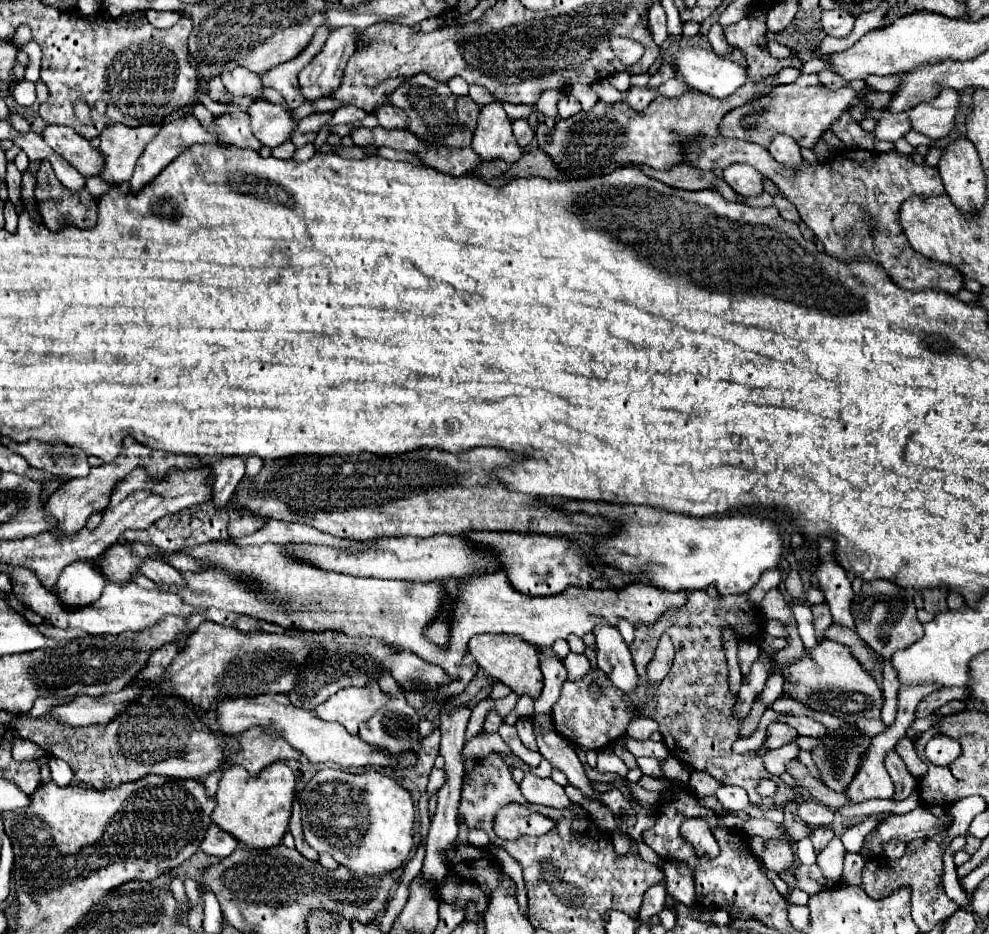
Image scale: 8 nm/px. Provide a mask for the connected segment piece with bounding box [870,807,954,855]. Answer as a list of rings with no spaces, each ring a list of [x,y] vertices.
[[[916,807],[910,813],[904,815],[890,815],[886,821],[874,831],[872,835],[872,855],[882,853],[882,843],[888,843],[892,839],[900,839],[904,843],[910,843],[914,839],[928,839],[938,837],[942,831],[946,831],[952,825],[952,815],[936,817],[924,807]]]

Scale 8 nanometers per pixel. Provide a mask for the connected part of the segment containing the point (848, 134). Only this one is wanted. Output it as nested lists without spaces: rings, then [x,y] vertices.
[[[846,111],[844,114],[840,115],[838,123],[834,123],[834,133],[838,137],[842,137],[844,145],[846,147],[858,147],[858,149],[868,149],[868,151],[894,151],[894,143],[890,141],[876,141],[874,135],[870,135],[868,131],[864,131],[856,119],[851,117]]]

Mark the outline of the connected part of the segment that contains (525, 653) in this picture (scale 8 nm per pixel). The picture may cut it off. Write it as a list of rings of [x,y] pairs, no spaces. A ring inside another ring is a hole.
[[[474,635],[468,643],[468,651],[476,659],[478,667],[482,667],[490,677],[508,685],[514,693],[538,697],[542,691],[542,671],[536,655],[536,647],[526,643],[516,635]]]

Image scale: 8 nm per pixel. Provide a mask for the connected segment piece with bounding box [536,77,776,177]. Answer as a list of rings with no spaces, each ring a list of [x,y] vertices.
[[[768,77],[762,83],[748,79],[732,97],[714,99],[706,93],[692,91],[680,97],[658,97],[644,111],[634,111],[626,101],[598,103],[590,111],[580,111],[574,117],[558,119],[552,129],[546,123],[538,125],[536,141],[538,147],[552,159],[552,163],[570,177],[588,177],[588,173],[600,173],[608,165],[648,165],[652,169],[670,169],[684,161],[682,145],[702,137],[718,135],[718,125],[726,113],[734,107],[742,107],[750,97],[762,89],[768,89],[776,77]]]

